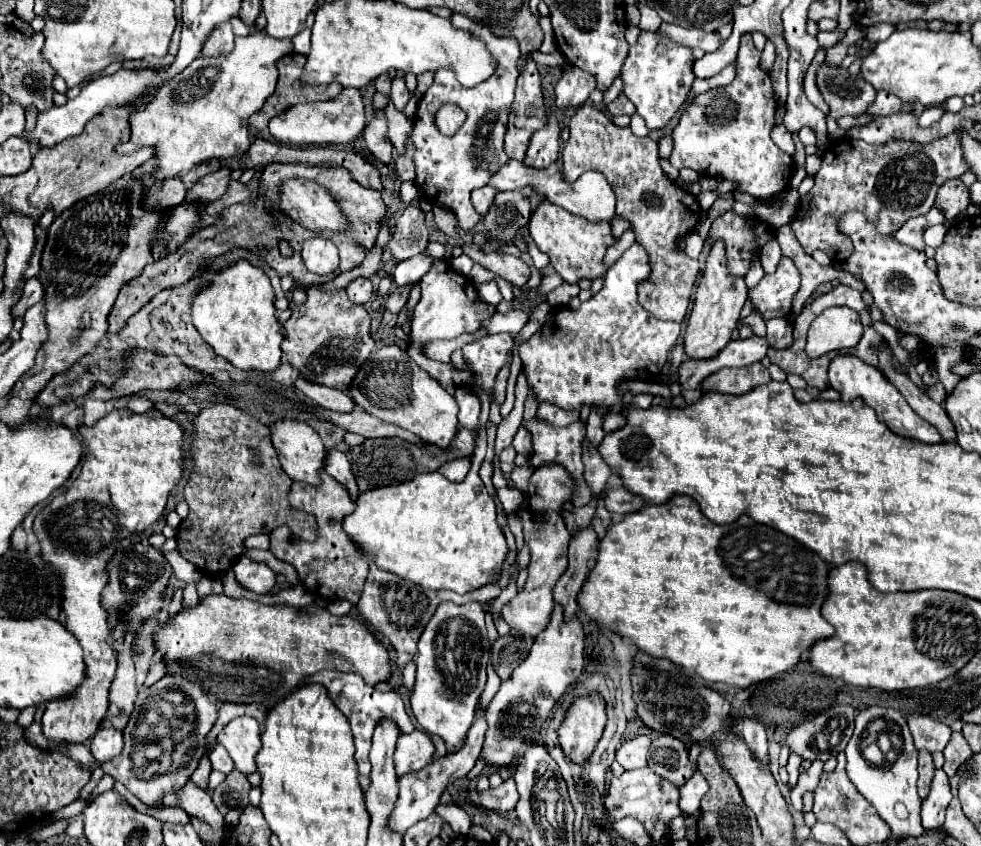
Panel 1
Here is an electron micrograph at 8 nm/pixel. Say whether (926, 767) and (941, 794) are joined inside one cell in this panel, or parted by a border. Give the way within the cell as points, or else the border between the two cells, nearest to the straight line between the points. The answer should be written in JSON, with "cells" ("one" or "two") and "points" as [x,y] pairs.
{"cells":"two","points":[[922,800],[926,799],[927,795],[929,794],[930,784],[933,780],[936,768]]}

